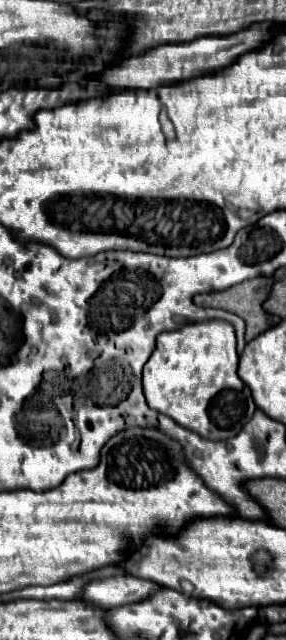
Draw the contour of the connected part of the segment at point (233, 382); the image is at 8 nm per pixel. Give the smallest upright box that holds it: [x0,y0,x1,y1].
[143,319,255,441]

